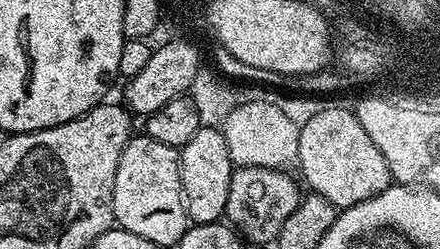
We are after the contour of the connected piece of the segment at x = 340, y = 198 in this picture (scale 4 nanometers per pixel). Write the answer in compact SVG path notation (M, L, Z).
M326 106L318 110L305 123L301 123L298 131L298 160L297 169L302 169L301 181L310 185L313 193L324 196L334 206L345 208L352 204L360 204L380 192L384 192L392 185L388 160L380 156L380 148L372 144L368 132L360 124L360 120L354 114L353 109L345 110L342 106Z

